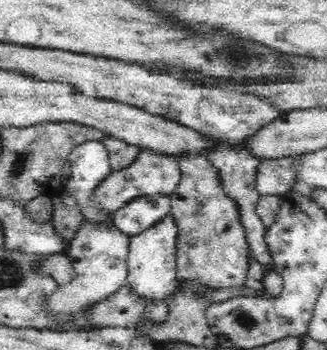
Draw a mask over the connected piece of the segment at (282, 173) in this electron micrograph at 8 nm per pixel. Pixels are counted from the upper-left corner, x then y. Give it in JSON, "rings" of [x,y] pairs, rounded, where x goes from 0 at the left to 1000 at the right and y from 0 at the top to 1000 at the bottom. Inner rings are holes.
{"rings":[[[914,446],[859,451],[853,457],[798,457],[783,511],[786,540],[798,560],[865,560],[884,549],[902,517],[908,454]]]}

